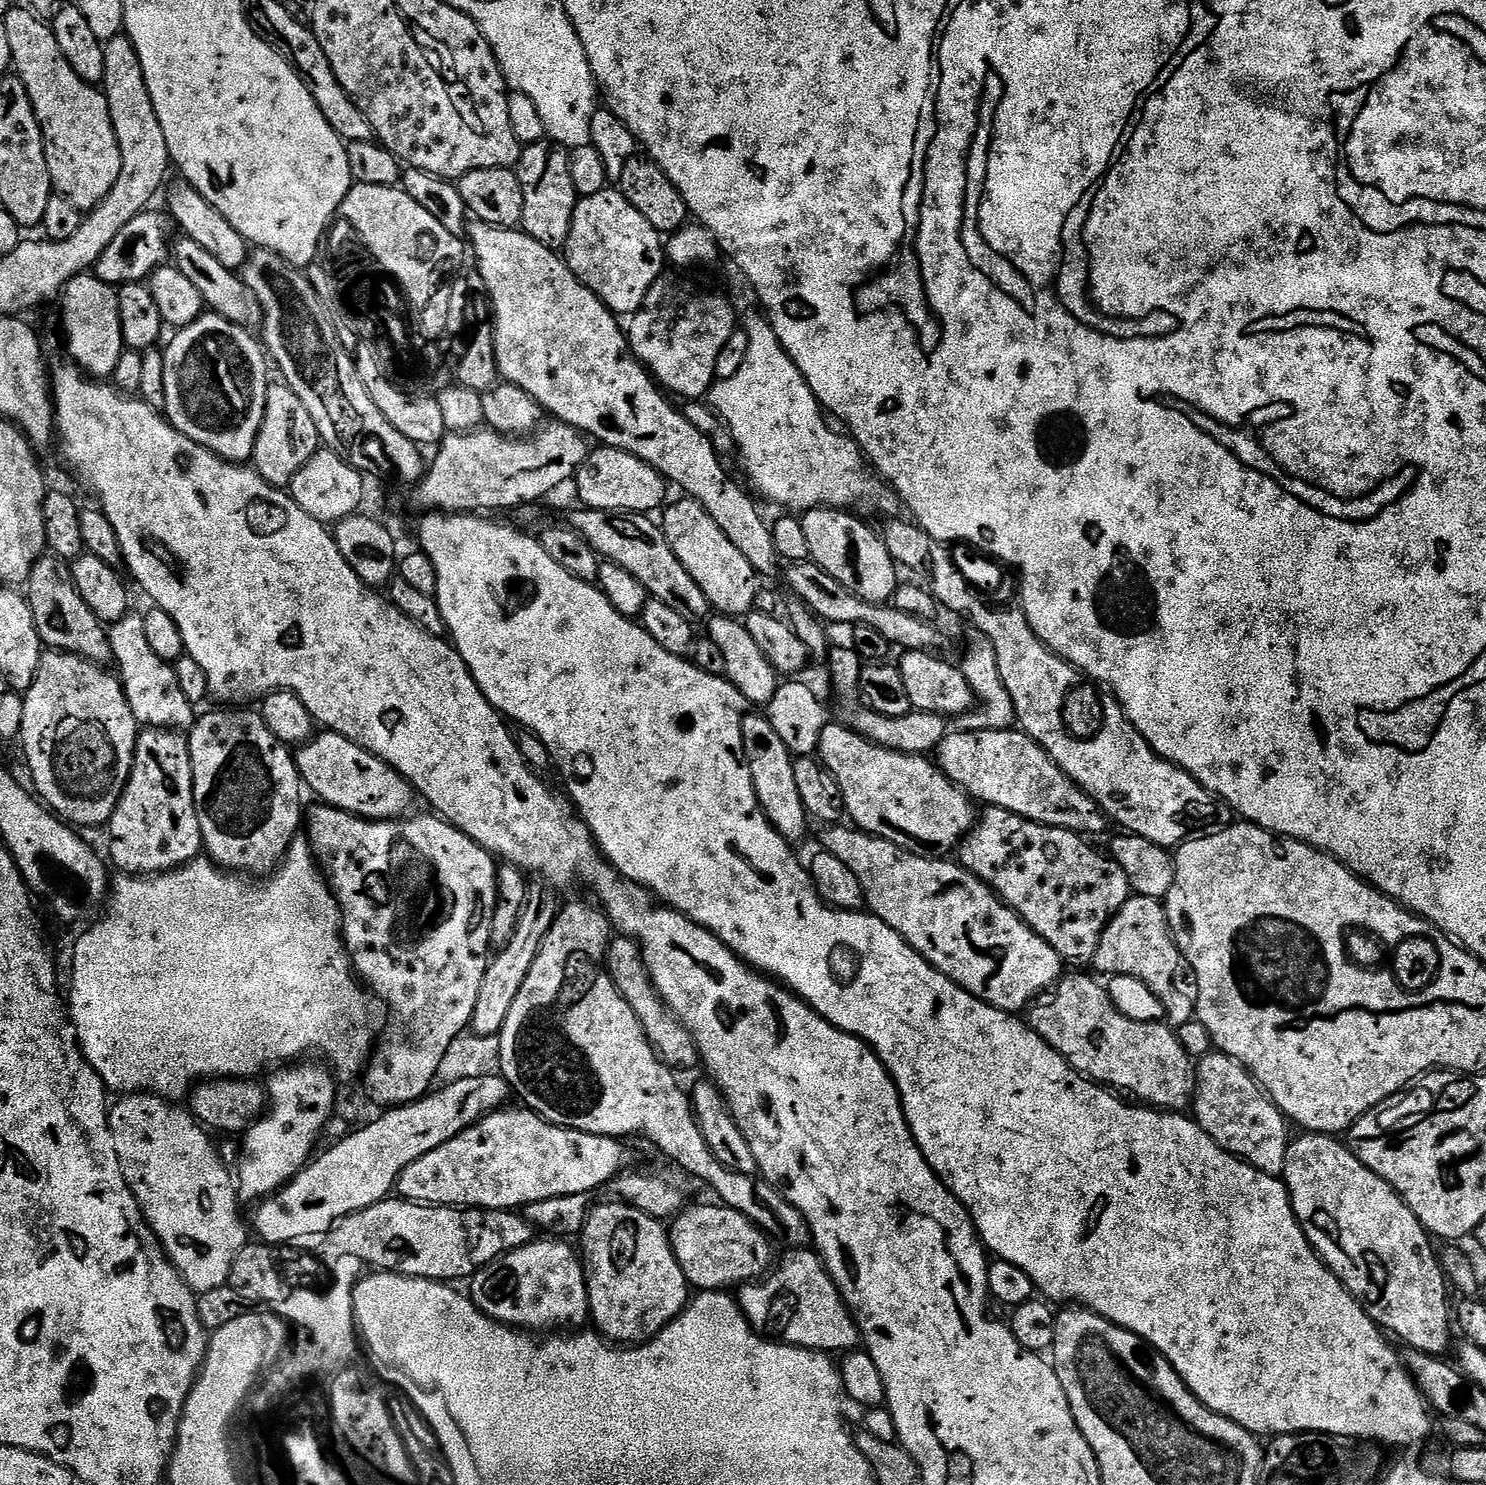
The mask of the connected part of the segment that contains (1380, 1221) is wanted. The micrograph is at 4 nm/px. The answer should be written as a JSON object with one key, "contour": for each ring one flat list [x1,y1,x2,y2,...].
{"contour":[[1300,1134,1300,1137,1293,1139,1288,1146,1288,1153,1284,1159,1284,1170,1282,1179,1284,1185,1288,1188,1288,1197,1292,1200,1292,1209,1296,1215,1296,1222,1300,1225,1304,1236,1311,1242,1312,1249,1316,1251,1320,1261,1344,1283,1344,1288,1352,1297,1364,1307,1364,1313,1379,1324,1385,1333,1397,1336,1400,1340,1408,1343,1409,1349,1424,1352,1428,1356,1445,1355,1444,1351,1448,1348,1448,1320,1450,1324,1450,1306,1444,1301,1444,1288,1446,1289,1446,1277,1444,1269,1440,1267,1437,1249,1432,1249,1433,1241,1430,1239,1430,1233,1420,1225,1420,1220,1409,1210,1403,1198,1397,1194,1389,1184,1378,1178,1376,1174,1371,1172,1368,1167,1361,1163,1356,1156,1352,1155,1350,1149,1343,1143,1340,1144,1335,1135,1332,1134]]}

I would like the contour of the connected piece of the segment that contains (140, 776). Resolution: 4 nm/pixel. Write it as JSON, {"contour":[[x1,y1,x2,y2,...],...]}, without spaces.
{"contour":[[145,727,137,735,132,769,128,771,128,779,107,822,106,831,109,836,108,852,124,874,171,872,201,853,200,827,192,801,192,764,189,762,188,741,179,731]]}

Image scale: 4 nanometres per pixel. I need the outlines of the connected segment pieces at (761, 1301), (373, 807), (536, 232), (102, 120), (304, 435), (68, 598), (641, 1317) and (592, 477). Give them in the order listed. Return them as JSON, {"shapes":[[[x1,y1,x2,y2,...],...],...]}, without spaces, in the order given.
{"shapes":[[[788,1250,785,1252,788,1253,781,1258,780,1265,777,1266,776,1264,763,1278,755,1282,749,1282,739,1289,740,1296,738,1295,738,1305,745,1319,752,1325,753,1330,756,1331,757,1334,781,1344,792,1344,796,1348,811,1348,825,1354,837,1354,836,1352,844,1354,849,1350,855,1349,857,1345,861,1343,860,1331,858,1331,855,1324,852,1323,852,1314,848,1311,846,1305,844,1305,844,1300,841,1299,839,1292,836,1291,836,1287,832,1285,832,1280,828,1277,828,1272,824,1268,823,1262,820,1261,819,1255,812,1250]],[[331,730,317,731,299,745,294,752,294,761,307,791,309,788,317,792,320,795,317,797,332,808,360,816,364,820,400,818,412,804,414,789,408,781,353,740,347,740]],[[545,138,536,144,527,145,521,151,520,162,515,169,522,188,522,218,519,227,527,236,553,250,559,249,568,237,578,199,574,182,570,182,569,155,569,149,555,140]],[[13,6,3,16,2,22,6,26,6,42,10,46,12,68,24,84,24,92,32,103,32,109,44,139,44,157,48,163,48,177,52,180,53,189,60,190,63,184,78,183,80,168,76,164,92,163,96,165,93,166,92,173,88,176,88,184,92,188,103,189,105,187,104,168,100,164,109,164,109,169,112,170,120,167,120,151,116,145,116,135,110,122,110,110,103,91,97,85,87,84,85,80,78,78,70,62,66,62,62,50,58,50,58,42,54,38,51,27,35,12,24,6,21,8]],[[277,382,265,396,263,393,262,415,256,430,251,463,254,465,256,473,265,482,273,486,291,485,294,474,311,458,313,452,317,451,320,443,320,432,314,426,314,418,310,418,310,410,306,410,306,406,302,406,302,402,298,398,298,394,294,394,294,390,290,390,288,385,283,382]],[[40,558,36,560,26,581,26,599,32,611,34,626,40,635,41,645,52,650,70,652,94,664,107,665,112,660,112,651,105,625,86,606,86,602,82,602,65,569,63,572,60,567,62,564,59,559]],[[623,1202,600,1204,584,1219,584,1281,588,1287,588,1314,595,1331,616,1346,635,1346,658,1335,685,1309,690,1300,690,1285,672,1253,672,1243,665,1225,652,1216,642,1214]],[[593,447,580,463,574,477,575,484,583,507,601,508,604,512,652,514,656,507,659,509,665,503,666,481,660,472,642,462,642,458,617,448]]]}

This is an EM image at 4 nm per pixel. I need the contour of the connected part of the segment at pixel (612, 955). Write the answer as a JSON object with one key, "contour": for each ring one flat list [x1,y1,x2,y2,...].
{"contour":[[616,938,609,943,606,953,606,971,612,977,612,983,624,995,624,1000,634,1010,643,1026,657,1055,671,1068,690,1068,699,1063,696,1044,692,1036,685,1030,683,1024,677,1020,665,1007,663,1000,655,992,648,972,644,968,644,961,640,956,639,947,631,939]]}

